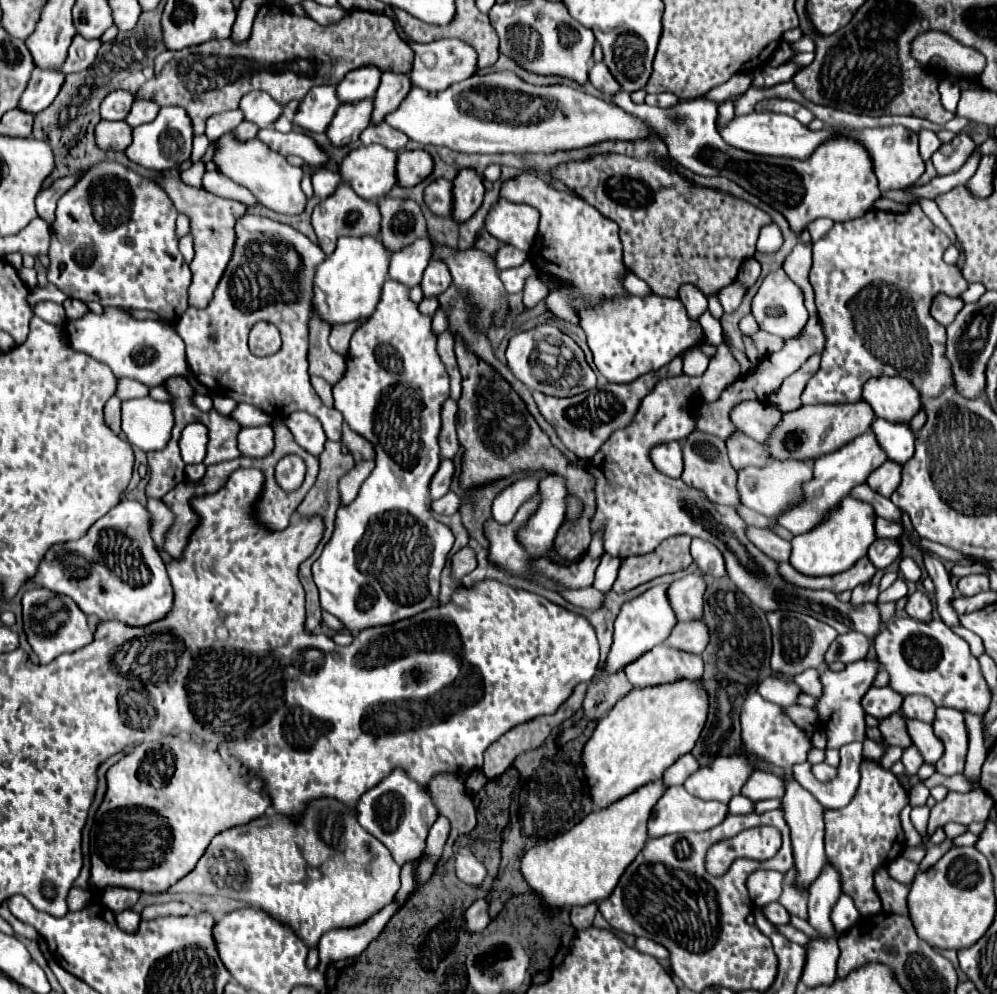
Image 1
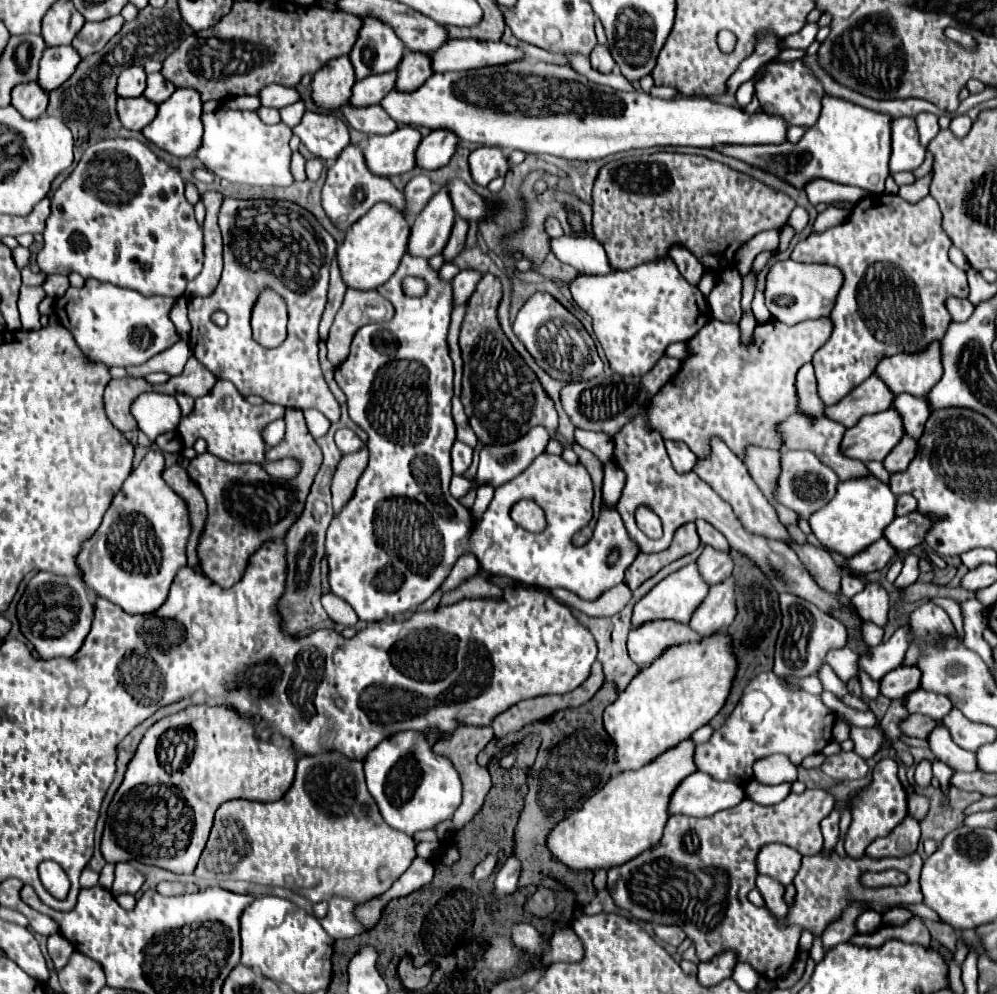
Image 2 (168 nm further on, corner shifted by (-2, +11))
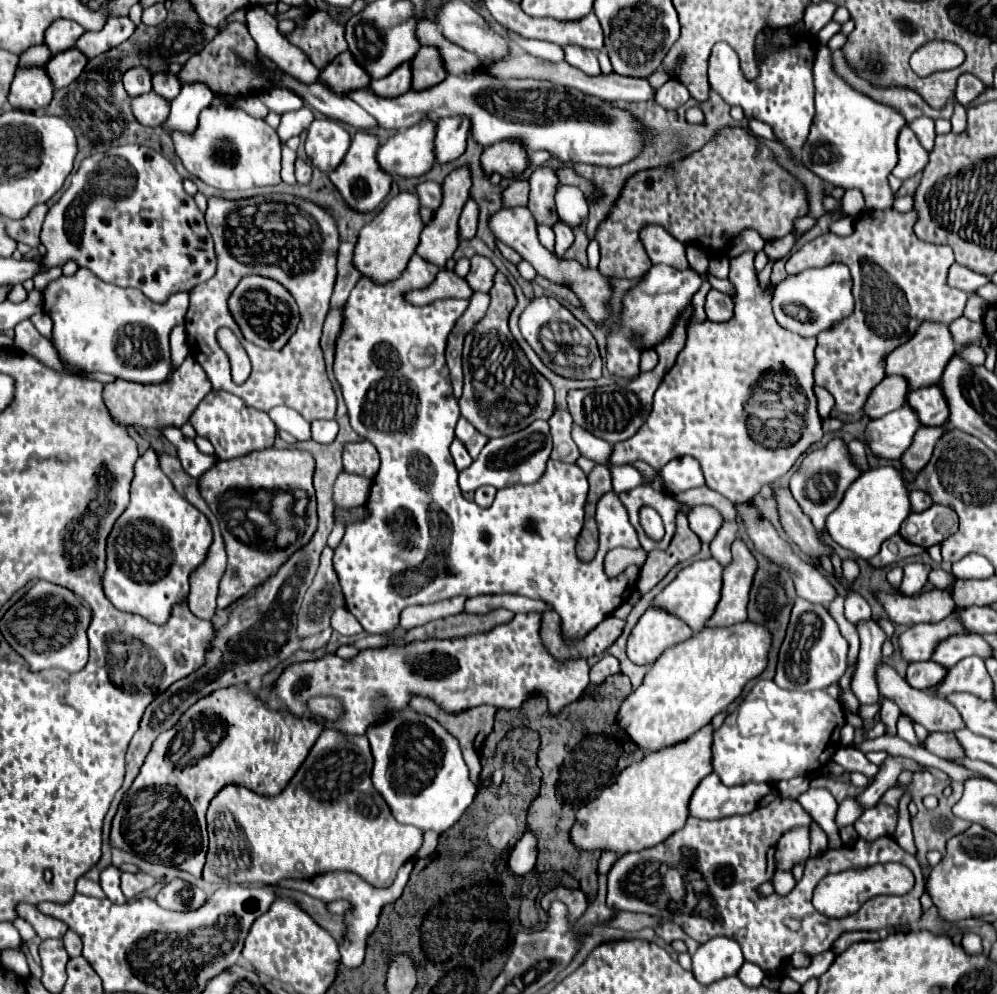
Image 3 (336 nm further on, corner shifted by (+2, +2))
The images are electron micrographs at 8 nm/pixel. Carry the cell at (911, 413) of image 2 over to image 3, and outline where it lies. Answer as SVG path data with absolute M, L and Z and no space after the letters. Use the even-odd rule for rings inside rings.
M940 384L932 388L918 388L908 394L908 404L916 410L922 426L938 426L948 420L948 404Z

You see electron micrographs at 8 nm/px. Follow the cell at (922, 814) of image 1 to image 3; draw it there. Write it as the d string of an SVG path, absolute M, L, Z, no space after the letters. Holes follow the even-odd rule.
M902 714L900 720L898 720L898 736L908 740L910 744L918 746L918 740L916 740L916 734L914 734L914 720L908 718L908 714Z

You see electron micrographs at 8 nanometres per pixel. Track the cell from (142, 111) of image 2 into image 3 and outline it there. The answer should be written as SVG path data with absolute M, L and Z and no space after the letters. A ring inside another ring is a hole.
M148 92L144 96L132 98L132 112L136 120L144 126L162 126L168 118L170 102L162 96L156 96L156 92Z

